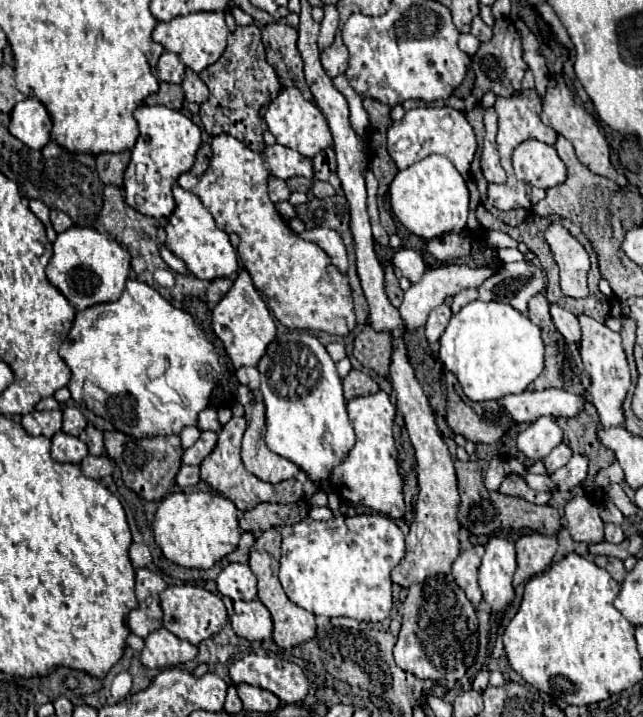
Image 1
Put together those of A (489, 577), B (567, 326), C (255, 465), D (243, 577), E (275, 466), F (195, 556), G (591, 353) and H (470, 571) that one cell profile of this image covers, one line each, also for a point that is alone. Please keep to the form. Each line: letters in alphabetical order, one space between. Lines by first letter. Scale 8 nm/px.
A
B
C E
D
F
G
H

